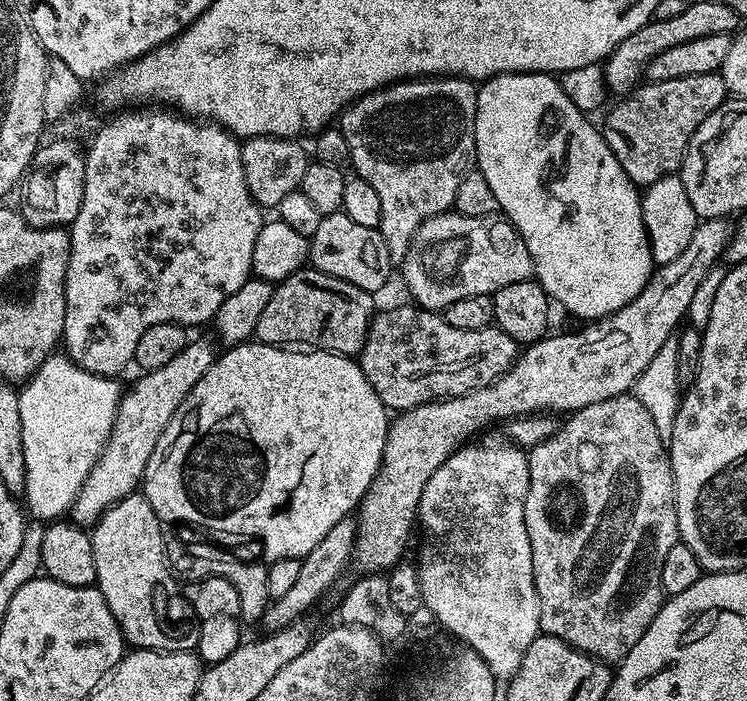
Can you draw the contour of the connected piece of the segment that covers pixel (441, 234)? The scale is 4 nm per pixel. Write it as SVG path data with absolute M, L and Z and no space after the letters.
M455 210L432 216L416 231L402 267L409 294L425 310L443 310L471 296L491 296L502 286L534 276L530 250L507 219L463 216Z

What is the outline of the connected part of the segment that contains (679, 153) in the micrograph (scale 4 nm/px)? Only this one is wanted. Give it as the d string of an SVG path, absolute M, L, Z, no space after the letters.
M718 74L645 83L625 95L621 104L613 106L612 113L602 123L604 140L633 184L654 184L679 173L694 130L725 99L724 80Z

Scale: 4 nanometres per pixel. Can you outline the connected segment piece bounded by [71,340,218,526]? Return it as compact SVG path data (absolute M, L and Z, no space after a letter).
M196 340L179 349L166 366L153 372L145 372L140 381L132 389L125 391L116 407L116 417L112 423L112 433L90 470L82 490L71 501L71 519L80 526L92 526L118 501L133 495L141 487L144 479L144 467L150 462L150 454L154 454L154 446L158 438L166 430L170 418L182 406L182 402L194 390L194 386L218 357L217 350L212 349L208 340Z

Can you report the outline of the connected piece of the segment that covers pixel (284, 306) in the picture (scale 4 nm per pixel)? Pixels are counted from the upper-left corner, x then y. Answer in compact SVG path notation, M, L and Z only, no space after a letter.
M303 268L295 272L290 278L281 281L272 291L270 301L266 304L262 315L258 318L258 326L255 327L255 339L266 345L283 347L287 340L306 340L306 342L314 342L314 344L324 344L324 346L334 346L338 344L340 338L336 338L336 334L346 334L340 330L334 330L336 322L340 320L340 316L336 318L336 314L332 310L336 310L334 304L330 304L330 300L334 298L344 298L346 294L340 292L354 292L354 285L346 283L344 280L334 279L324 272L319 272L313 268Z

